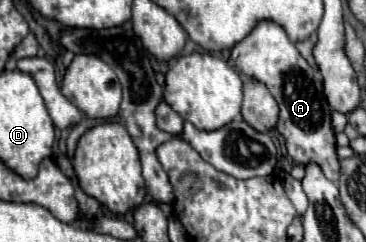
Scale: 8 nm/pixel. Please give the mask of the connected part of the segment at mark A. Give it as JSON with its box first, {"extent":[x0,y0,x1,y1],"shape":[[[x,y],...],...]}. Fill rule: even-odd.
{"extent":[230,20,340,182],"shape":[[[260,20],[254,30],[230,50],[230,58],[242,74],[266,84],[270,94],[276,98],[280,106],[280,120],[276,128],[286,138],[286,150],[294,162],[302,166],[316,162],[324,176],[336,182],[340,178],[340,164],[336,156],[334,130],[330,126],[330,106],[322,90],[322,80],[316,78],[316,72],[300,56],[286,32],[272,20]]]}

